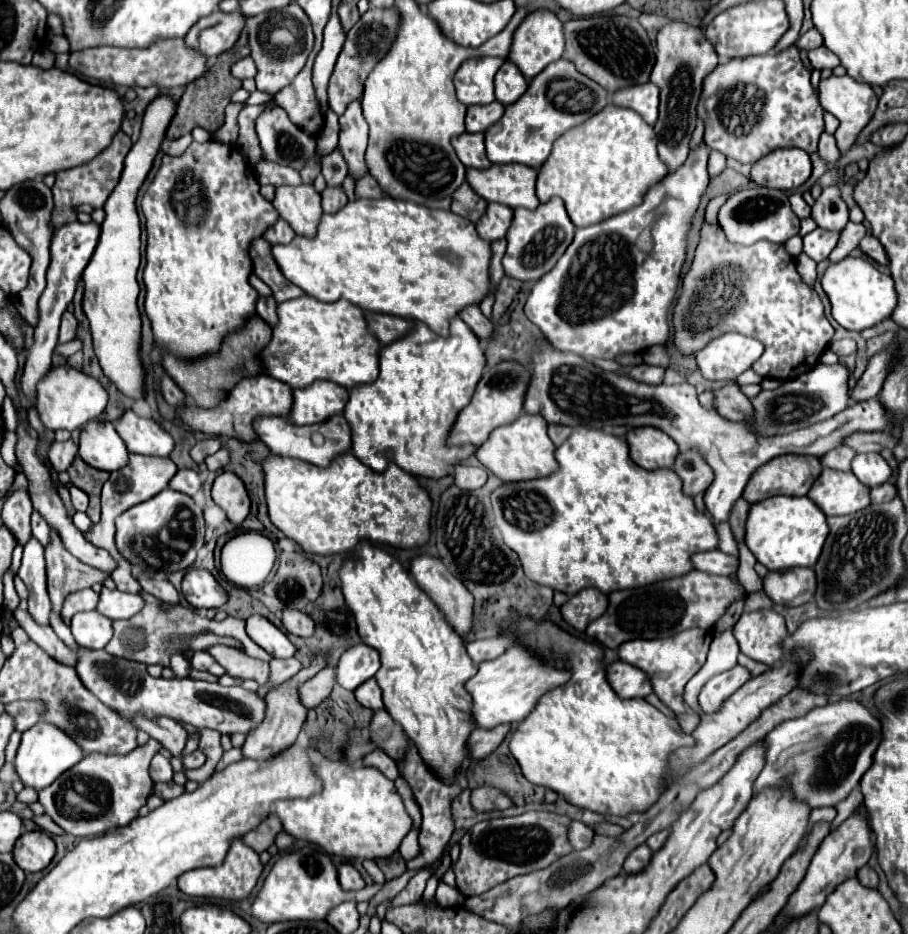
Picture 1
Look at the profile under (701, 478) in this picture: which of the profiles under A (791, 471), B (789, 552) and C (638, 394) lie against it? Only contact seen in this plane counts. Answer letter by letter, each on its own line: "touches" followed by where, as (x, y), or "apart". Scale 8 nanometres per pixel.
A: apart
B: apart
C: touches (705, 461)

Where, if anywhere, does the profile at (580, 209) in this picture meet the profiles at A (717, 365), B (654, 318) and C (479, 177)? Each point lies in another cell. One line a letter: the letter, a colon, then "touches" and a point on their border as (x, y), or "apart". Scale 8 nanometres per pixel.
A: apart
B: touches (624, 211)
C: touches (535, 188)

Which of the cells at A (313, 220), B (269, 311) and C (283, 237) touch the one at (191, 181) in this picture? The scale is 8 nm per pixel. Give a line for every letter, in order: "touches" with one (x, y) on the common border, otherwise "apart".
A: touches (275, 209)
B: touches (255, 306)
C: touches (270, 226)

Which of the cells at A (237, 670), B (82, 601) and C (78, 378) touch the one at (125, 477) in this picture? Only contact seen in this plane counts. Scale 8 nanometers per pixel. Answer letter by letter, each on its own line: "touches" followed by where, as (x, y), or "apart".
A: apart
B: apart
C: apart

